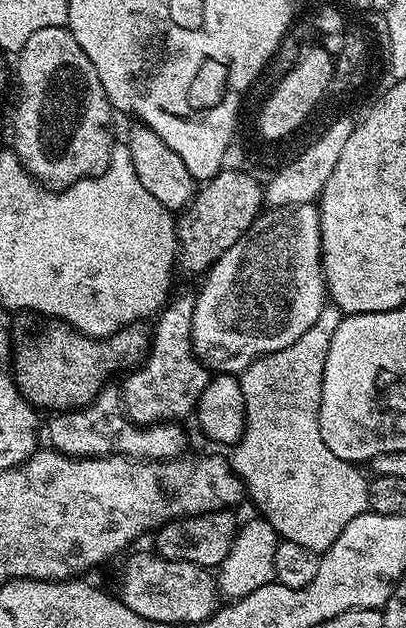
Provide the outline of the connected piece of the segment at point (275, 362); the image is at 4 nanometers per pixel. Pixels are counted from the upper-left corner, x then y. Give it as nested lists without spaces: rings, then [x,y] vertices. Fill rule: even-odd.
[[[333,304],[323,306],[320,316],[316,316],[316,324],[312,324],[312,328],[308,328],[308,332],[304,332],[304,336],[300,336],[300,340],[296,340],[296,344],[288,344],[288,348],[280,348],[280,352],[272,352],[266,354],[263,358],[257,358],[240,375],[244,408],[246,409],[246,427],[238,437],[238,441],[233,443],[234,455],[229,455],[228,461],[233,466],[234,471],[241,476],[242,483],[246,485],[249,501],[254,501],[254,506],[258,509],[255,511],[266,519],[281,539],[276,548],[274,576],[280,585],[288,588],[304,588],[308,584],[312,584],[312,580],[316,580],[316,572],[318,571],[319,552],[327,550],[332,544],[332,540],[336,540],[336,536],[340,536],[340,532],[344,532],[346,525],[352,520],[356,520],[356,516],[370,510],[370,483],[367,475],[362,475],[358,471],[361,469],[355,463],[345,462],[335,456],[328,449],[328,444],[324,444],[324,436],[320,436],[320,420],[318,417],[320,416],[320,392],[324,380],[324,360],[328,356],[328,344],[332,344],[332,336],[336,336],[336,328],[340,328],[343,317],[342,311],[337,306]]]

